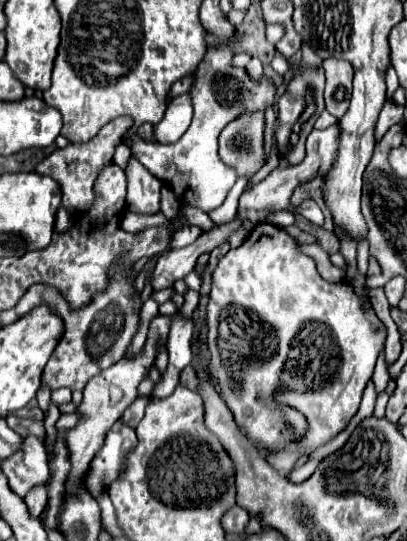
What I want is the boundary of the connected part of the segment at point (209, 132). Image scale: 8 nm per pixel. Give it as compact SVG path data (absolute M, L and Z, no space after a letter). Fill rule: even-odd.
M229 42L227 48L217 46L207 50L203 62L197 68L195 84L191 88L193 108L195 108L193 122L177 144L165 146L159 142L145 142L138 134L133 135L133 156L153 176L167 182L167 186L177 193L178 200L185 198L185 204L197 206L205 212L219 208L237 180L235 172L231 172L231 168L227 168L217 156L219 132L235 116L239 116L239 112L265 110L267 104L273 104L275 100L275 86L269 82L269 78L255 82L245 72L245 68L233 68L231 66L233 54L235 54L233 42Z

